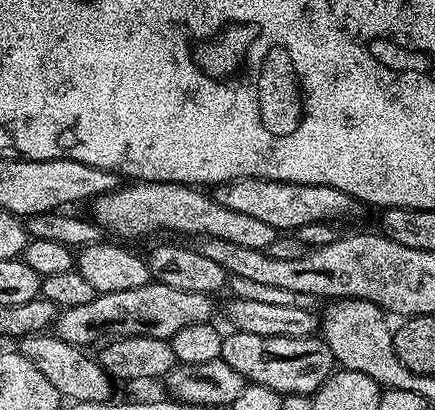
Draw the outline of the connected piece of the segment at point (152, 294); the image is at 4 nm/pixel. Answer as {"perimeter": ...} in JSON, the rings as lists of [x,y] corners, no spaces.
{"perimeter":[[[150,280],[142,288],[126,288],[126,292],[97,294],[90,304],[60,310],[54,323],[55,333],[66,344],[92,348],[111,338],[126,336],[158,336],[171,340],[181,328],[189,324],[206,324],[215,319],[213,295],[202,292],[182,292],[179,288],[166,288],[166,284]]]}

